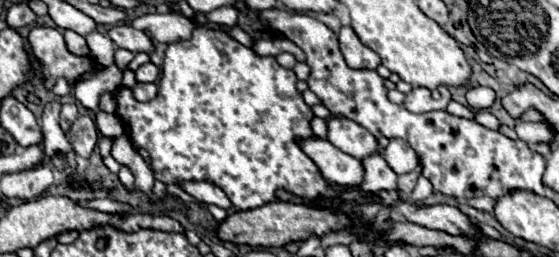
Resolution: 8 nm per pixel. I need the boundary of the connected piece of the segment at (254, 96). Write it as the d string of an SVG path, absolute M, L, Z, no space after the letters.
M194 28L188 40L178 40L168 44L164 56L164 72L158 88L158 96L150 102L136 102L130 88L118 86L114 90L116 100L116 118L120 118L130 134L130 142L134 150L146 150L150 154L150 168L154 178L164 184L178 184L188 180L206 180L216 184L226 192L234 210L252 210L276 200L278 190L292 192L300 196L306 204L312 200L334 200L338 204L364 204L380 198L382 208L392 208L392 214L404 218L408 222L444 230L448 234L468 234L482 236L482 232L468 222L468 216L462 214L456 206L448 204L414 204L410 200L400 200L398 190L378 190L364 192L362 188L336 188L336 184L328 184L316 164L304 154L300 148L300 140L312 138L310 118L312 108L304 102L300 92L296 90L296 74L292 70L282 68L274 56L258 56L252 48L236 42L222 28Z

